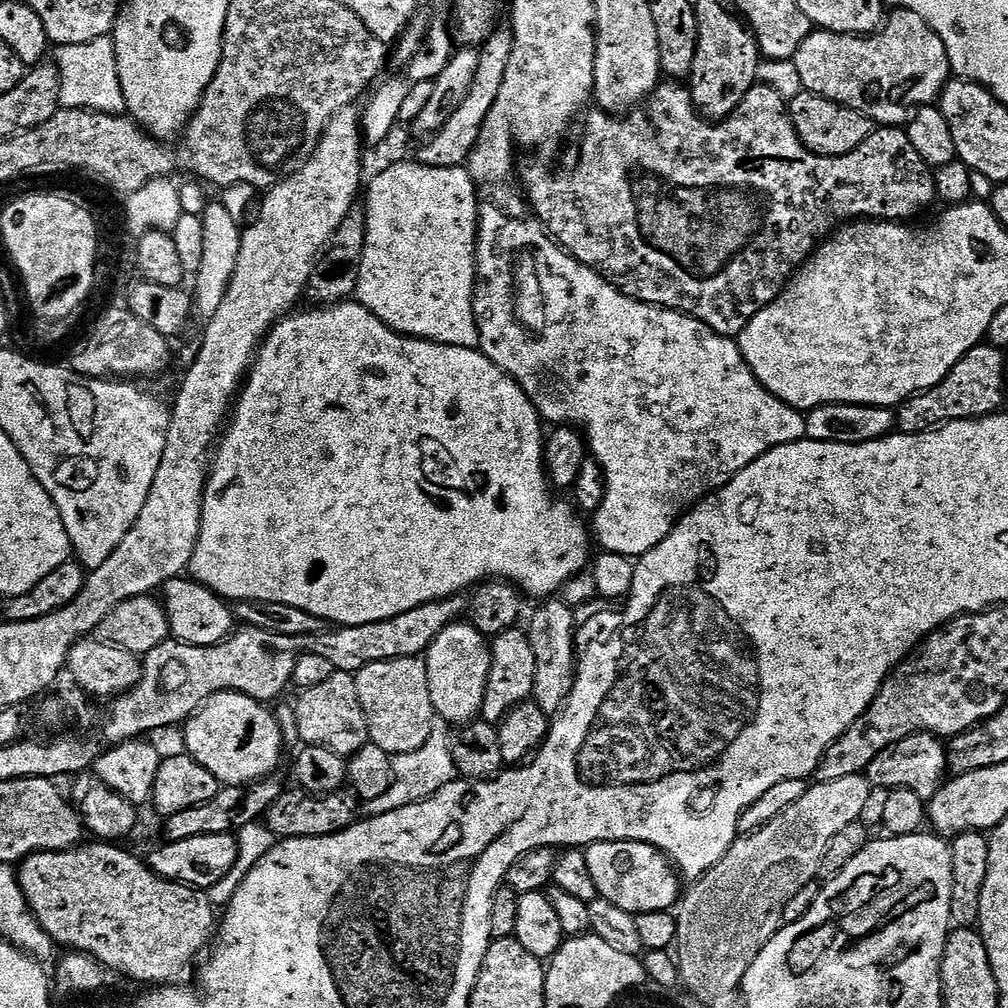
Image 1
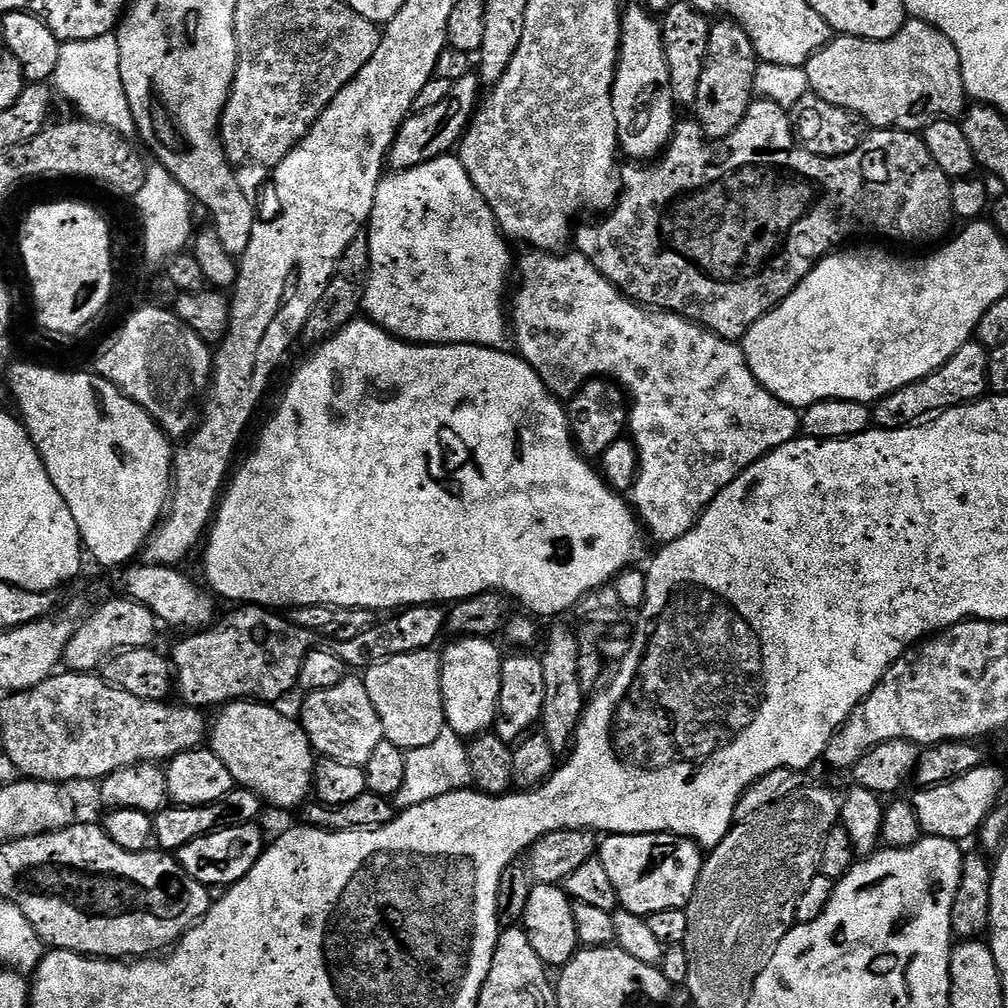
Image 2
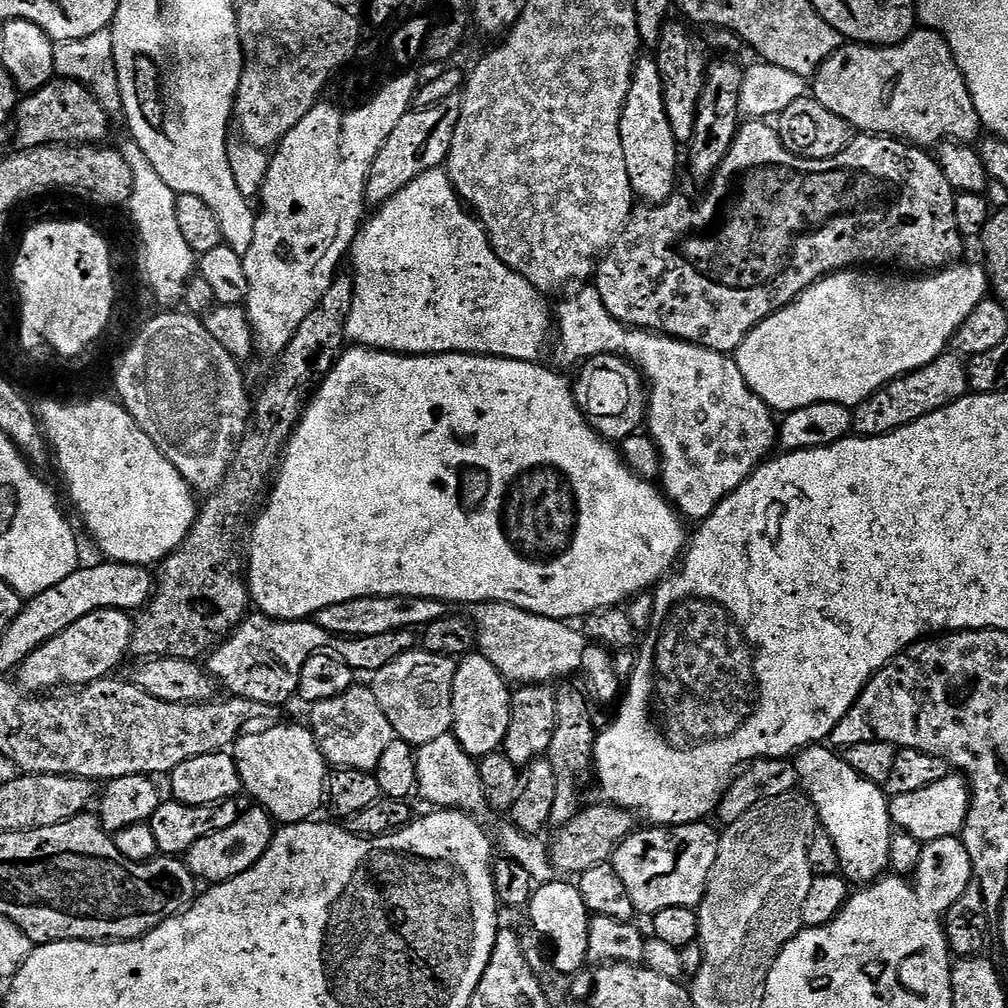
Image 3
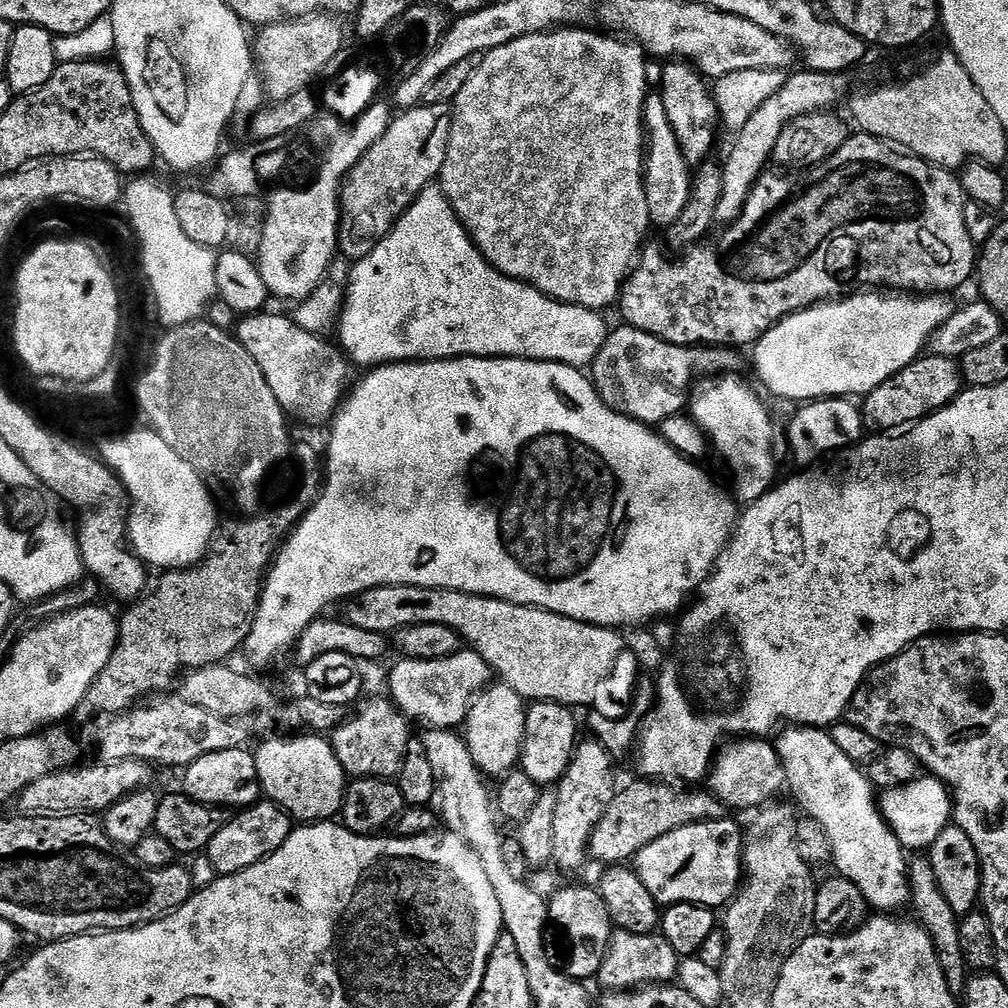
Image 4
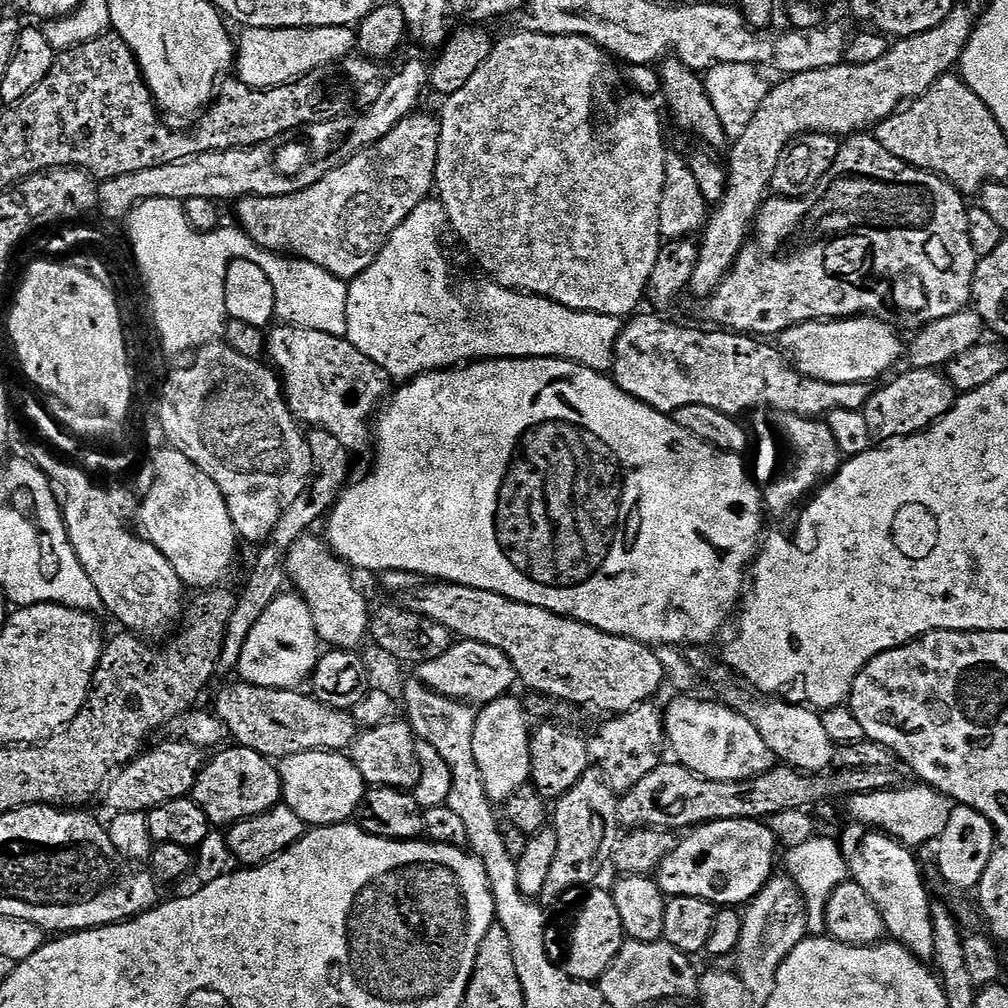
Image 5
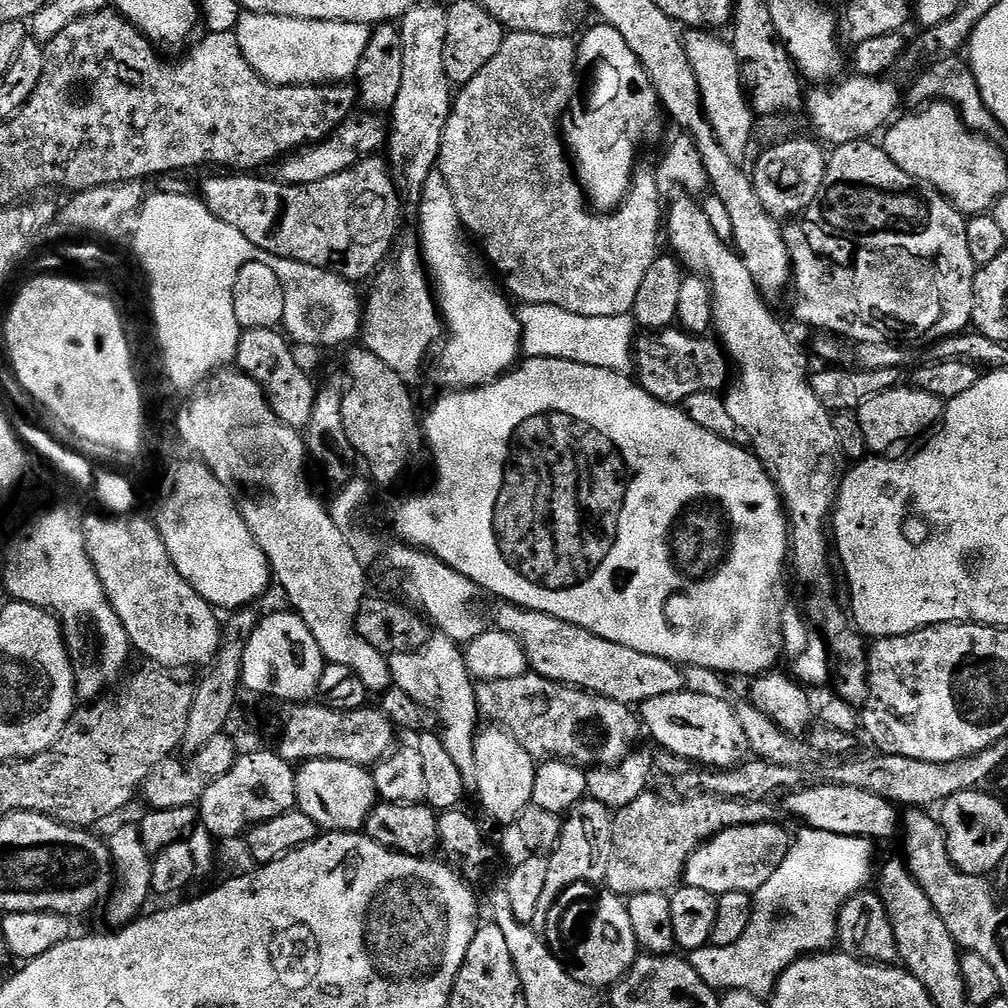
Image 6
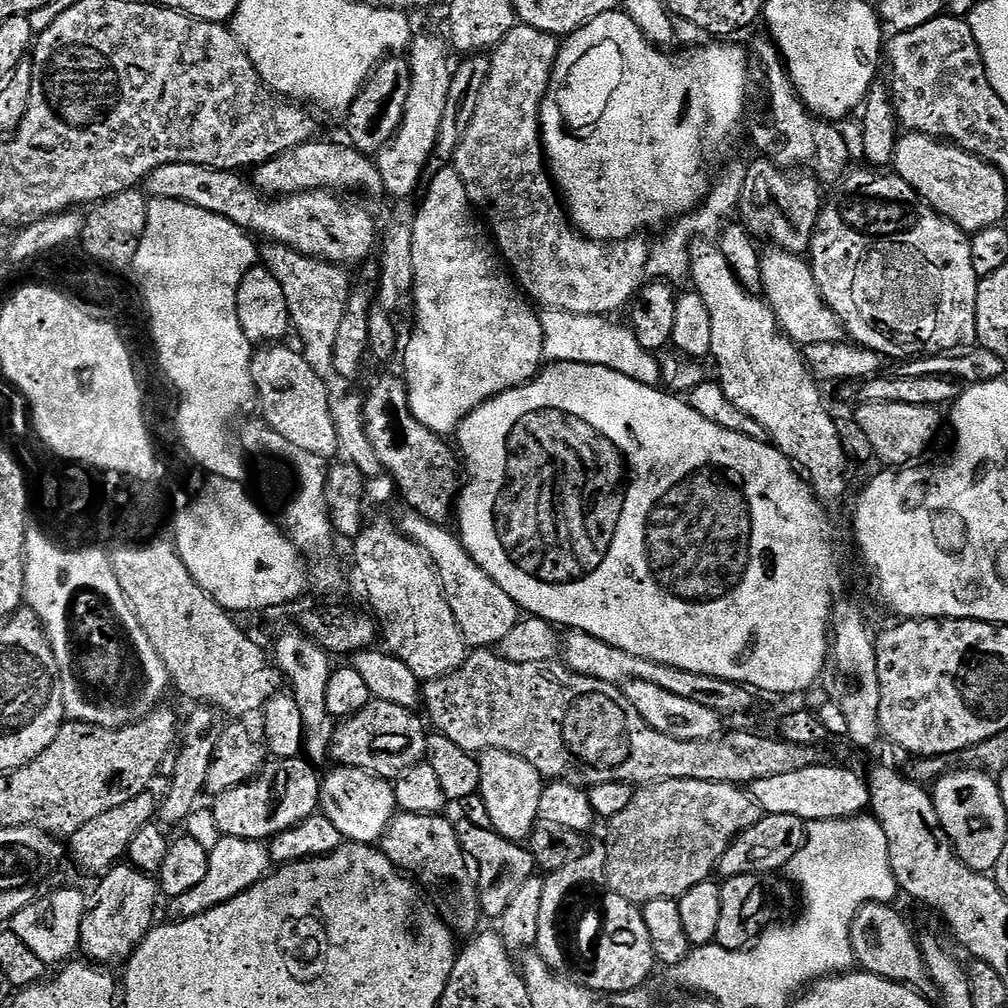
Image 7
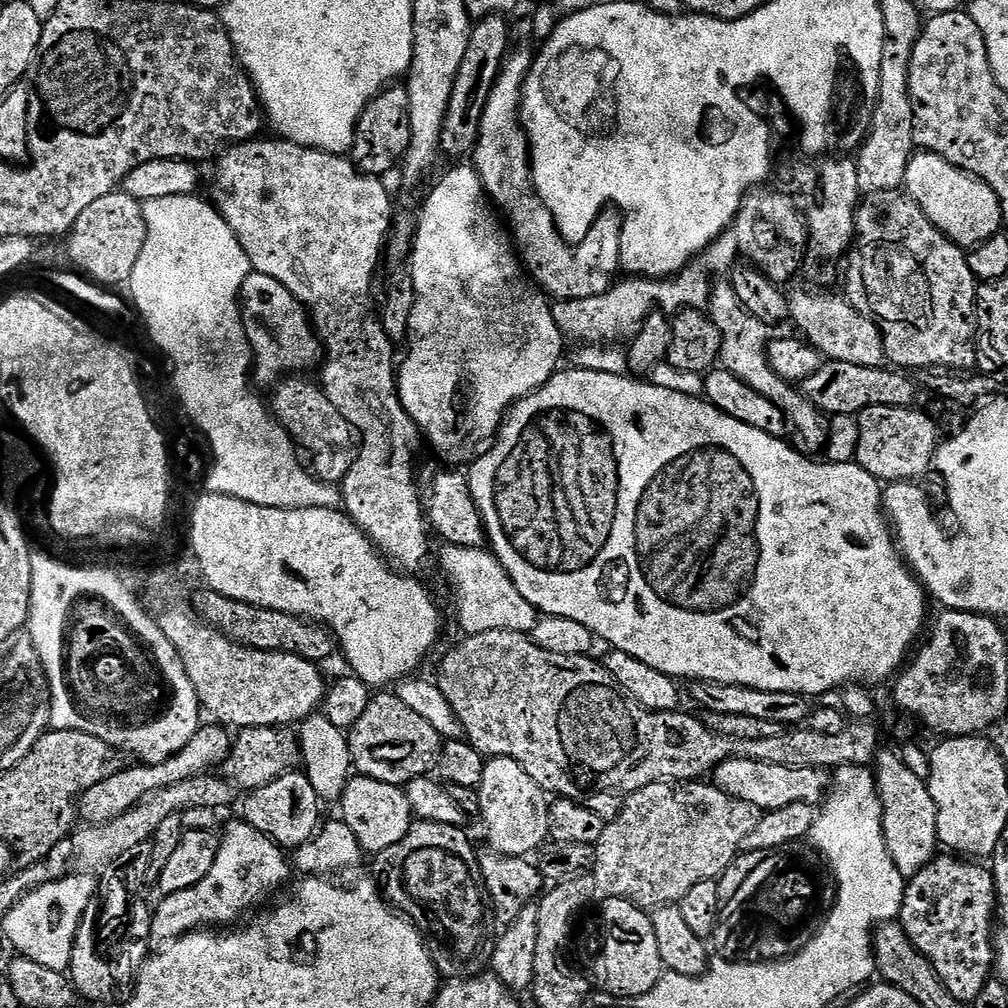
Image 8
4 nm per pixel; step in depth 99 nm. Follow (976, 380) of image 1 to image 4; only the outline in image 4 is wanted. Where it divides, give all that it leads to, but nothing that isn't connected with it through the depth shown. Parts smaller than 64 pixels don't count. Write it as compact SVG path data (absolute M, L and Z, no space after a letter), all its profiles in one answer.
M931 354L921 355L898 374L891 376L882 386L869 392L862 404L862 411L869 425L877 424L880 430L904 430L919 424L948 404L964 391L964 374L957 361Z

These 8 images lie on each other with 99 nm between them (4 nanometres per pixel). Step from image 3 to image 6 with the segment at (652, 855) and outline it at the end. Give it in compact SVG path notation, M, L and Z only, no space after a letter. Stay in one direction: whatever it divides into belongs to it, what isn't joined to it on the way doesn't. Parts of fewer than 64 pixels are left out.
M780 822L724 828L688 859L683 883L690 888L706 890L718 898L731 892L754 894L771 878L774 870L782 866L782 858L786 858L793 839L793 833L788 833Z

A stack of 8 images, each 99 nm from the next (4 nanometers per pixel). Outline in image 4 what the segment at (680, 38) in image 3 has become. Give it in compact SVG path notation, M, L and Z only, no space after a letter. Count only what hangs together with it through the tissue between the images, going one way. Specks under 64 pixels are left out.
M679 58L665 64L668 65L660 72L658 94L662 98L662 106L666 106L666 118L670 118L670 130L674 130L674 138L678 138L682 158L686 158L690 166L699 166L711 157L708 155L716 144L716 98L709 81L693 65Z

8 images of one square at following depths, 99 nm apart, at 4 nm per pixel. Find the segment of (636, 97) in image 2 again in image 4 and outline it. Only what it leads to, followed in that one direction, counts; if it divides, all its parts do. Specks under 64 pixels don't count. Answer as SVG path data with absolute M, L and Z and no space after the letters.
M659 94L649 95L644 103L644 130L646 133L644 157L646 206L650 206L653 225L667 226L674 223L678 214L686 210L686 202L690 202L693 169L686 162L686 158L682 158L678 138L674 138L674 130L670 130L670 118L666 118L666 106L662 106L662 98Z

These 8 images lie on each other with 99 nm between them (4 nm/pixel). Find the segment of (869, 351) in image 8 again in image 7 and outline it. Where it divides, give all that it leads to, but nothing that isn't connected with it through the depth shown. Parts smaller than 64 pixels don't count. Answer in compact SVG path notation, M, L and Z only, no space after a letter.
M775 251L763 253L762 290L784 333L800 346L845 339L845 325L820 293L820 284L814 278L811 263L795 252Z

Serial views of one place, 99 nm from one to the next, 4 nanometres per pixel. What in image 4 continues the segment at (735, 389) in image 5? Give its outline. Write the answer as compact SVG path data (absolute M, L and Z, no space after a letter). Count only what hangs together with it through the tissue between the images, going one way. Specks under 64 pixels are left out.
M627 326L613 327L608 333L602 350L593 358L590 365L590 379L596 385L596 392L607 404L617 412L622 412L633 420L641 420L649 426L660 426L671 416L679 416L685 411L690 400L690 393L698 378L709 374L736 374L741 370L740 356L732 346L693 346L683 348L677 344L666 342L654 334L646 334L646 330Z

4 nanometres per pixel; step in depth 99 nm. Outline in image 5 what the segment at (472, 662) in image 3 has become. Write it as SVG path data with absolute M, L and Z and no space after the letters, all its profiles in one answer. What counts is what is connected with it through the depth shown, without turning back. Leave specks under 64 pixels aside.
M509 694L494 702L483 705L476 712L474 726L474 762L478 762L478 774L482 774L482 786L486 786L486 794L493 802L503 802L514 794L514 790L522 790L532 779L532 763L530 762L530 727L529 713L525 705Z

